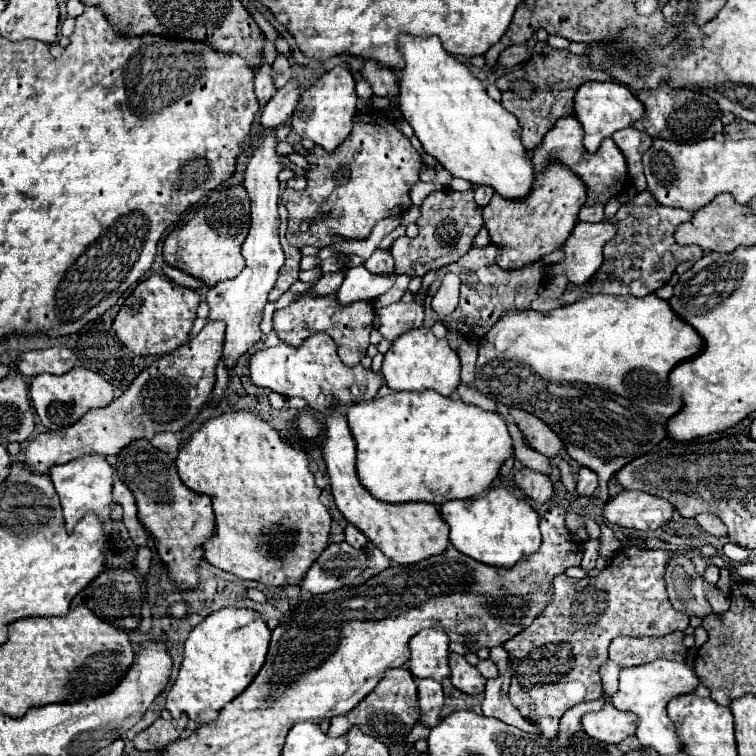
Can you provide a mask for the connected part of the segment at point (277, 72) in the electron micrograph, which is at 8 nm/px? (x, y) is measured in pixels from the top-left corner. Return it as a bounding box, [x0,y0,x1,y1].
[273,55,291,87]

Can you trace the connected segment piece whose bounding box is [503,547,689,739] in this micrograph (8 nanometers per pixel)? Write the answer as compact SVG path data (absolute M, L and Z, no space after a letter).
M627 547L619 551L609 561L609 565L595 577L571 579L565 573L557 575L551 581L551 593L553 593L551 601L543 607L543 611L535 617L535 621L527 629L517 633L503 645L503 649L509 653L509 663L511 663L509 699L521 713L521 717L531 721L541 731L541 737L553 739L557 735L559 719L569 707L583 701L599 699L603 695L599 665L607 659L607 647L611 639L619 635L629 635L629 637L667 635L671 631L685 631L689 627L689 617L671 607L665 591L663 573L667 559L669 555L665 551Z

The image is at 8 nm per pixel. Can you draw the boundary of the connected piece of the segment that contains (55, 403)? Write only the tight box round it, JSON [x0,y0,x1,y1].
[31,367,115,431]

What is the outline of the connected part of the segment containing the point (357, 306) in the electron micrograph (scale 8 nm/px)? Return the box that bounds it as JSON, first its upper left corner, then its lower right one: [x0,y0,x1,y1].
[273,291,375,365]

